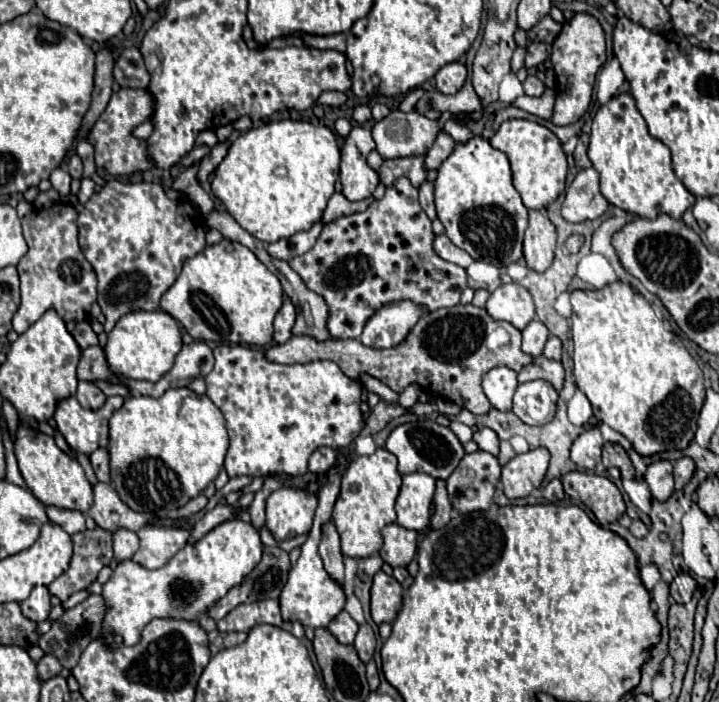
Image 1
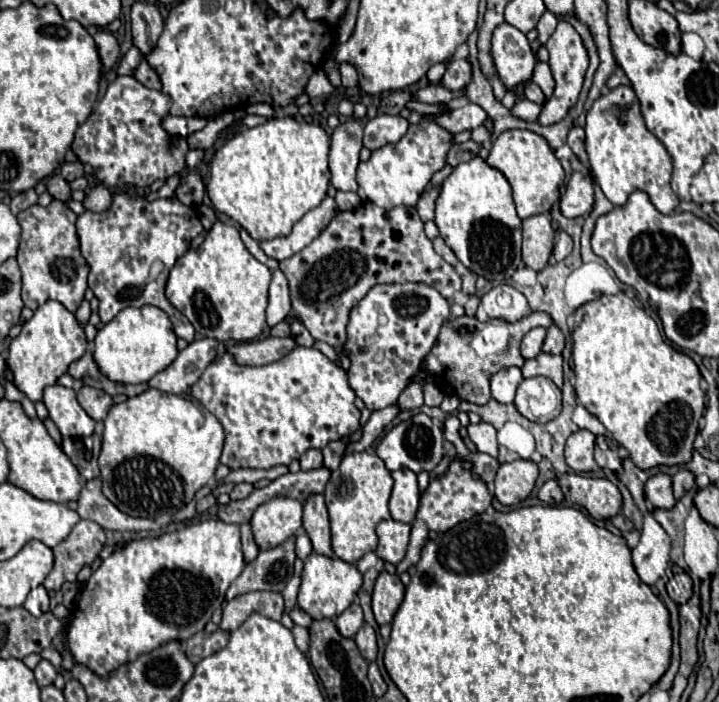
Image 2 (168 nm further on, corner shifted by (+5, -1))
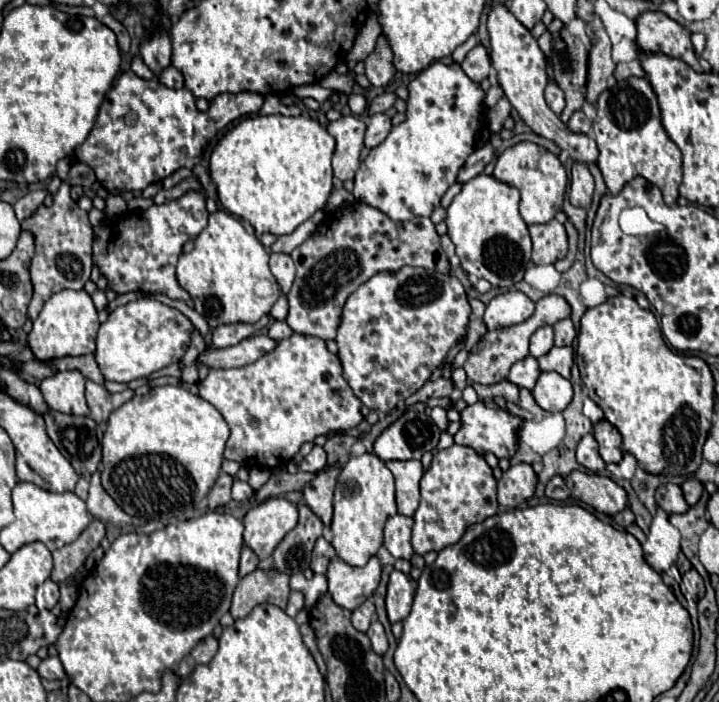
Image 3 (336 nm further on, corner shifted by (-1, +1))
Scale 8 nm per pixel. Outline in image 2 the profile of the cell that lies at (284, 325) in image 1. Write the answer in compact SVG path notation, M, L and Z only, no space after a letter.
M281 269L273 271L273 279L269 285L269 307L267 307L267 325L273 327L279 321L283 321L291 313L291 299L289 299L289 287L287 277Z

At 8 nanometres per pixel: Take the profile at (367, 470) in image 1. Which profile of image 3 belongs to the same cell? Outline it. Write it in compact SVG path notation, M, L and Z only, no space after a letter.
M363 453L351 457L337 479L335 503L333 503L333 521L331 521L331 545L337 551L337 557L349 565L365 565L383 545L383 525L385 519L397 513L395 505L395 477L387 465L375 453Z

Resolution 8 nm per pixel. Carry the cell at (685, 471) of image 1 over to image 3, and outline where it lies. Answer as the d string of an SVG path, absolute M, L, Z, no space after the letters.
M689 477L689 479L681 485L681 489L683 489L685 501L687 501L689 505L695 505L695 503L699 501L701 493L703 493L703 483L701 483L699 479L695 479L695 477Z

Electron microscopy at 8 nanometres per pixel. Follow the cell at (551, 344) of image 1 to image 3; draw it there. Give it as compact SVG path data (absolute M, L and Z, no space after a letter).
M571 319L557 321L553 325L553 329L555 329L555 347L565 347L565 345L573 343L573 339L575 339L575 327L573 327Z

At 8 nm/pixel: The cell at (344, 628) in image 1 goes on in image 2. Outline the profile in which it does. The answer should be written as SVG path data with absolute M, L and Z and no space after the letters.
M353 603L349 609L345 609L345 611L335 619L335 623L337 623L337 629L341 631L341 635L353 637L353 635L359 631L359 627L363 625L363 611L361 611L361 607Z

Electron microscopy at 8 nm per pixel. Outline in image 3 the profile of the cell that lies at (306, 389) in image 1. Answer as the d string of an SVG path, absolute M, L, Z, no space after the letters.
M293 333L289 339L283 339L277 343L275 351L263 355L261 359L257 359L255 363L251 365L245 365L245 367L239 367L239 369L211 369L209 375L197 383L199 387L199 395L209 401L221 415L223 419L227 421L229 429L231 429L231 437L227 439L227 447L225 447L225 459L231 459L231 461L237 461L241 463L243 467L279 467L279 465L285 465L291 461L293 455L299 453L301 445L307 443L307 441L313 441L315 437L319 435L327 435L327 433L335 433L335 431L347 431L347 429L353 429L357 427L361 421L363 421L363 415L361 415L361 401L355 397L355 393L351 393L351 387L347 385L347 381L343 379L343 367L339 365L339 357L329 353L327 351L327 345L323 339L319 337L309 337L309 335L301 335L301 333Z

